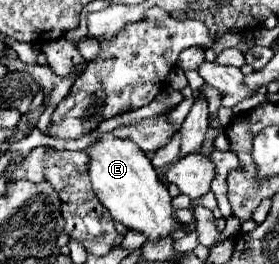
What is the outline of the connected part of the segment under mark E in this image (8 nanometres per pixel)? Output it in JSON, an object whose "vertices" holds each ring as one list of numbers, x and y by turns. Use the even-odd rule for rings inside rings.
{"vertices":[[111,132,103,134,97,144,87,148,89,160,89,176,97,198,109,210,115,222,125,224,127,228,141,232,147,240,159,240,171,236,173,242,185,236,183,224,175,218,177,208,171,204,171,196,167,186,157,178,157,172,151,160,129,140,119,140]]}

